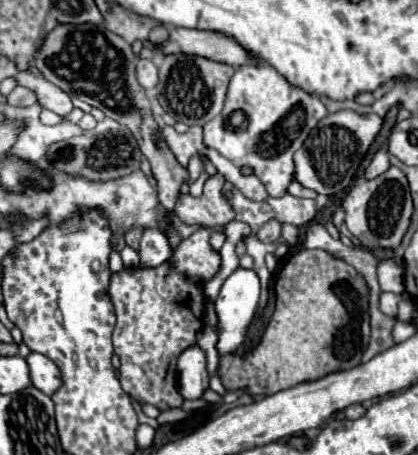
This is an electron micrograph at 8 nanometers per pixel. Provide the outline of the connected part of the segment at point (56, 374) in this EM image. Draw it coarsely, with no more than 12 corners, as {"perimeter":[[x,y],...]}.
{"perimeter":[[46,355],[26,357],[36,389],[52,395],[60,387],[60,371]]}

